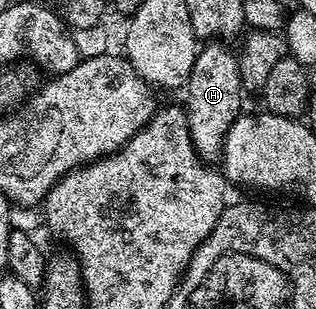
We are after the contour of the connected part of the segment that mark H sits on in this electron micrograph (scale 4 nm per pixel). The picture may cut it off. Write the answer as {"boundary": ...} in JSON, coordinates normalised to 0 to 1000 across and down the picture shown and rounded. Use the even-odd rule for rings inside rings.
{"boundary":[[[655,136],[627,159],[608,233],[585,275],[585,298],[592,298],[585,346],[611,472],[658,524],[696,515],[706,466],[725,434],[725,408],[737,408],[744,385],[772,359],[775,294],[756,223],[756,184],[744,168],[731,172],[706,142],[715,139]]]}

